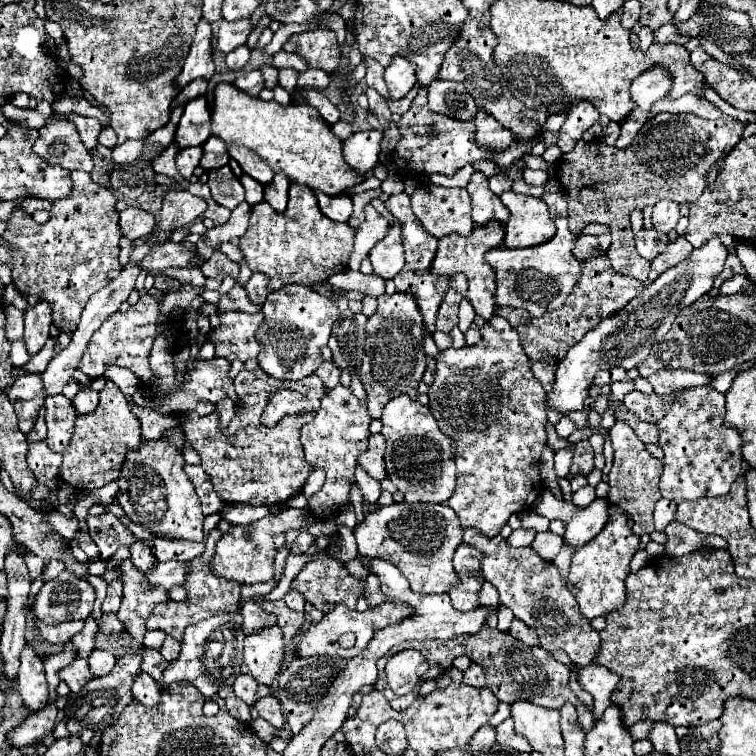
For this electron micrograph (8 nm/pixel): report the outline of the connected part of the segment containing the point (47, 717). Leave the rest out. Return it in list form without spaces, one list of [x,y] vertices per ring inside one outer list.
[[[52,701],[50,705],[46,705],[42,711],[32,713],[24,725],[20,725],[18,729],[14,729],[10,733],[10,743],[18,749],[36,743],[38,739],[50,735],[56,727],[56,719],[58,719],[58,709],[56,709],[56,701]]]

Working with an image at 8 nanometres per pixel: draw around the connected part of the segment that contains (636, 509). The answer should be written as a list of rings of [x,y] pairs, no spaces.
[[[616,421],[616,425],[610,429],[610,441],[614,445],[614,465],[608,473],[608,501],[614,505],[620,505],[632,519],[632,531],[634,535],[642,537],[642,535],[650,535],[654,531],[654,521],[652,521],[652,513],[654,513],[654,505],[656,501],[662,497],[658,491],[658,481],[662,475],[662,461],[654,459],[648,451],[646,445],[640,443],[640,439],[636,439],[636,433]]]

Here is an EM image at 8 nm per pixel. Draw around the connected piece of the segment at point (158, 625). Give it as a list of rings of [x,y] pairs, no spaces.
[[[220,529],[210,531],[210,535],[206,537],[206,549],[204,549],[204,553],[198,555],[196,559],[192,559],[192,569],[190,569],[190,575],[188,575],[188,579],[184,583],[184,589],[188,591],[186,599],[182,603],[168,601],[168,603],[156,605],[152,611],[152,615],[146,621],[148,629],[162,629],[164,633],[168,633],[172,637],[182,639],[184,629],[188,625],[192,625],[192,623],[198,623],[200,619],[208,619],[208,617],[218,615],[222,611],[238,611],[240,585],[232,583],[232,581],[226,581],[226,579],[220,579],[220,577],[212,575],[212,571],[210,571],[210,561],[213,559],[214,547],[216,547],[216,541],[220,539],[220,535],[222,535]]]

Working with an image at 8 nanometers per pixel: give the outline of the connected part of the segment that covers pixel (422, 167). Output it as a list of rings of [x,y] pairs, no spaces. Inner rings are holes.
[[[426,89],[418,91],[418,97],[412,101],[412,107],[402,115],[398,127],[400,127],[402,135],[404,135],[404,139],[394,149],[392,161],[394,161],[396,171],[400,171],[400,173],[408,171],[410,175],[416,175],[416,173],[424,173],[426,171],[426,173],[442,173],[442,175],[452,177],[458,169],[462,169],[468,163],[474,163],[474,161],[494,161],[494,153],[498,153],[492,147],[480,147],[476,143],[474,121],[458,121],[458,119],[452,119],[452,117],[446,117],[446,115],[430,111],[428,109],[428,99],[426,99]]]

